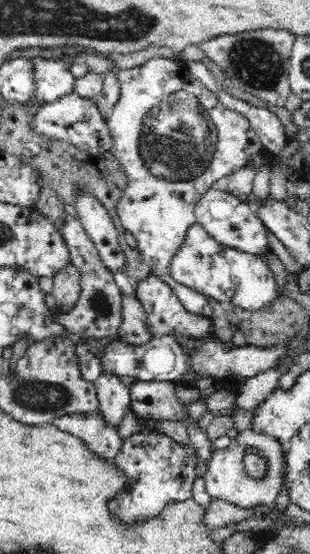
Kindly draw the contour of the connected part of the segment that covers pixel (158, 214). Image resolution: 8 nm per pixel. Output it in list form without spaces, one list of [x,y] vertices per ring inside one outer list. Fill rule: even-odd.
[[[153,57],[143,65],[129,69],[116,69],[121,95],[116,106],[109,112],[107,128],[112,139],[109,151],[116,157],[127,174],[127,188],[117,202],[118,218],[125,232],[136,238],[136,252],[144,264],[148,265],[152,276],[168,285],[188,310],[202,313],[207,304],[205,296],[191,286],[184,286],[171,275],[171,260],[185,238],[186,230],[196,223],[197,202],[207,193],[212,184],[239,172],[252,169],[256,174],[260,169],[268,169],[268,177],[276,168],[284,168],[284,159],[270,152],[260,140],[252,124],[242,114],[232,114],[224,106],[213,100],[208,89],[200,84],[184,62],[174,59]]]

